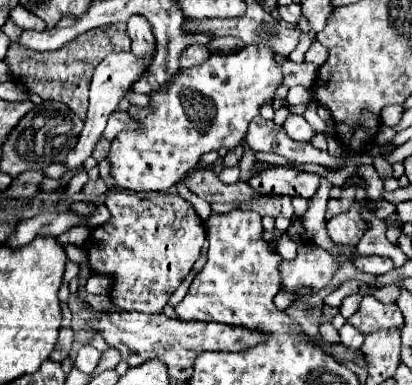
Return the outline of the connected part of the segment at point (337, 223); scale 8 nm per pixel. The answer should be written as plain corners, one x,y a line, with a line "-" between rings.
353,203
349,211
345,211
341,215
335,215
331,221
327,221
329,237
337,245
357,245
359,239
369,229
369,225
361,217
361,211
359,209
361,209
361,205
359,203

